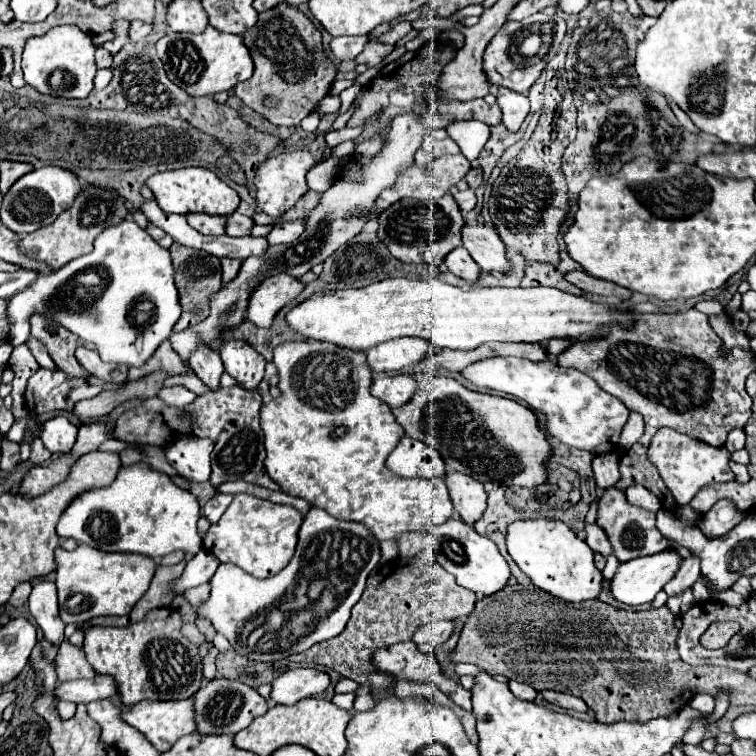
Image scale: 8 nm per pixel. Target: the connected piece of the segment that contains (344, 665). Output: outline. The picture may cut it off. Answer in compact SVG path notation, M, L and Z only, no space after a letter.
M426 553L426 557L422 555L412 557L410 569L408 565L394 561L390 565L382 565L378 573L368 577L360 603L356 603L346 629L340 635L336 635L336 639L328 639L326 643L316 643L308 651L290 655L288 659L296 663L316 663L316 665L330 667L340 675L354 679L362 687L368 687L366 671L376 669L372 663L374 649L408 641L412 639L418 627L430 621L466 617L474 609L474 603L476 603L476 593L460 587L456 579L450 573L446 573L440 567L440 563L436 563L436 557L432 553Z

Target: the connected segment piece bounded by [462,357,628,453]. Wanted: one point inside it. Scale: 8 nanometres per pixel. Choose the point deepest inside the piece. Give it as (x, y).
(578, 413)

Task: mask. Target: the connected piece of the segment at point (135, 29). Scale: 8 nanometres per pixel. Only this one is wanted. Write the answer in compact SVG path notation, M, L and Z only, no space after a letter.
M132 21L129 29L130 41L137 42L143 37L150 34L152 31L152 25L148 25L142 21Z

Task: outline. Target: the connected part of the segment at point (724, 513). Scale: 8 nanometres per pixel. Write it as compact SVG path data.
M718 501L704 517L702 521L698 523L698 527L702 529L704 535L708 537L720 537L720 535L726 535L736 523L740 523L740 519L744 517L742 511L738 511L734 507L734 503L730 501Z

